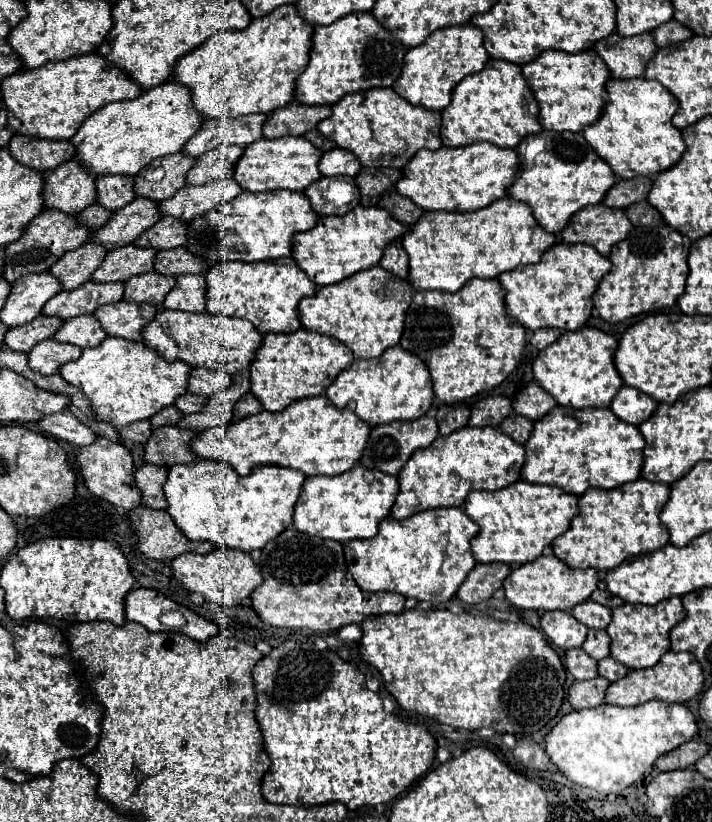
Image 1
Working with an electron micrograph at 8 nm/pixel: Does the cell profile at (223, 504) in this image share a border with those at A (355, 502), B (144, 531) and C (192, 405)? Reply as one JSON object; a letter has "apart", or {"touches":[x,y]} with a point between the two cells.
{"A":{"touches":[297,500]},"B":{"touches":[187,536]},"C":"apart"}

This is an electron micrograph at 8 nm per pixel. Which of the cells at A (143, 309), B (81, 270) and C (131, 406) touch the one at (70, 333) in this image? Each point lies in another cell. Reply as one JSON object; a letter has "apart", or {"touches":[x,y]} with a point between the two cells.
{"A":{"touches":[101,324]},"B":"apart","C":{"touches":[97,345]}}

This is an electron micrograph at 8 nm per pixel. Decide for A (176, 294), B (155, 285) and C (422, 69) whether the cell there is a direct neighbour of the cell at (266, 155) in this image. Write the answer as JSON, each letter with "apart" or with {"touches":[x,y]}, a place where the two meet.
{"A":"apart","B":"apart","C":"apart"}

